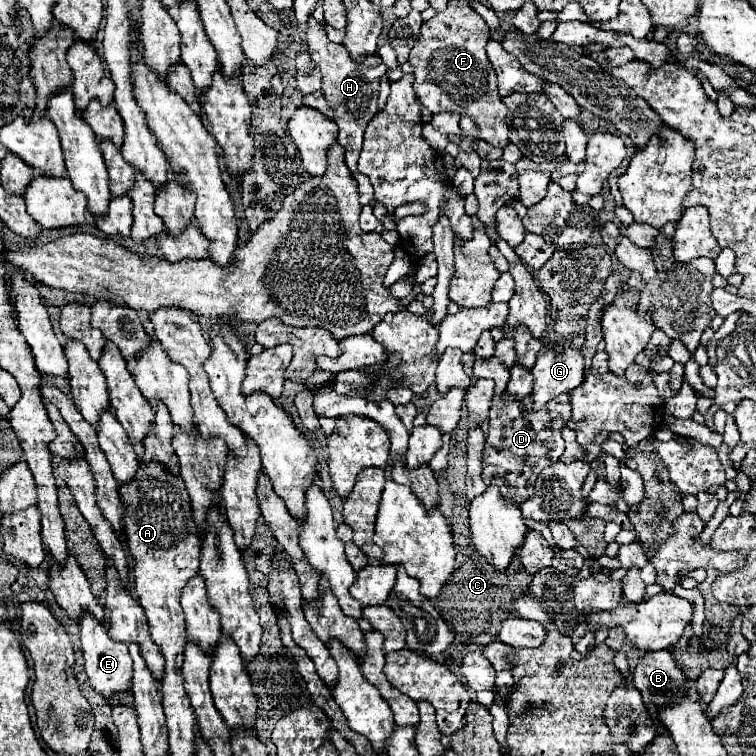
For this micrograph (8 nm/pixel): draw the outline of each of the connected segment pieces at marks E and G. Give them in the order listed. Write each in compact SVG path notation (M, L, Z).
M82 614L80 618L80 642L86 662L84 670L92 682L92 688L100 692L104 698L110 698L116 692L128 692L132 678L132 658L128 654L128 646L124 642L114 642L108 636L108 628L90 614Z
M564 340L554 342L550 350L540 350L532 368L534 410L542 410L552 398L564 392L572 392L584 380L584 358L580 350L566 348Z

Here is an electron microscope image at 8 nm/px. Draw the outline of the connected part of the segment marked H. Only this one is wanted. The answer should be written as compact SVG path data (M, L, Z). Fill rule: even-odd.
M310 16L308 30L306 30L306 46L308 54L314 60L316 68L322 72L322 94L328 100L330 108L334 110L334 122L338 124L338 144L346 150L346 164L352 172L352 176L358 182L360 190L360 204L372 204L374 200L374 188L370 184L370 178L366 174L360 174L356 168L360 150L362 150L362 138L366 124L376 116L378 112L378 84L380 78L386 72L386 66L378 54L366 56L362 62L356 62L344 44L334 44L328 40L324 24L314 20Z

